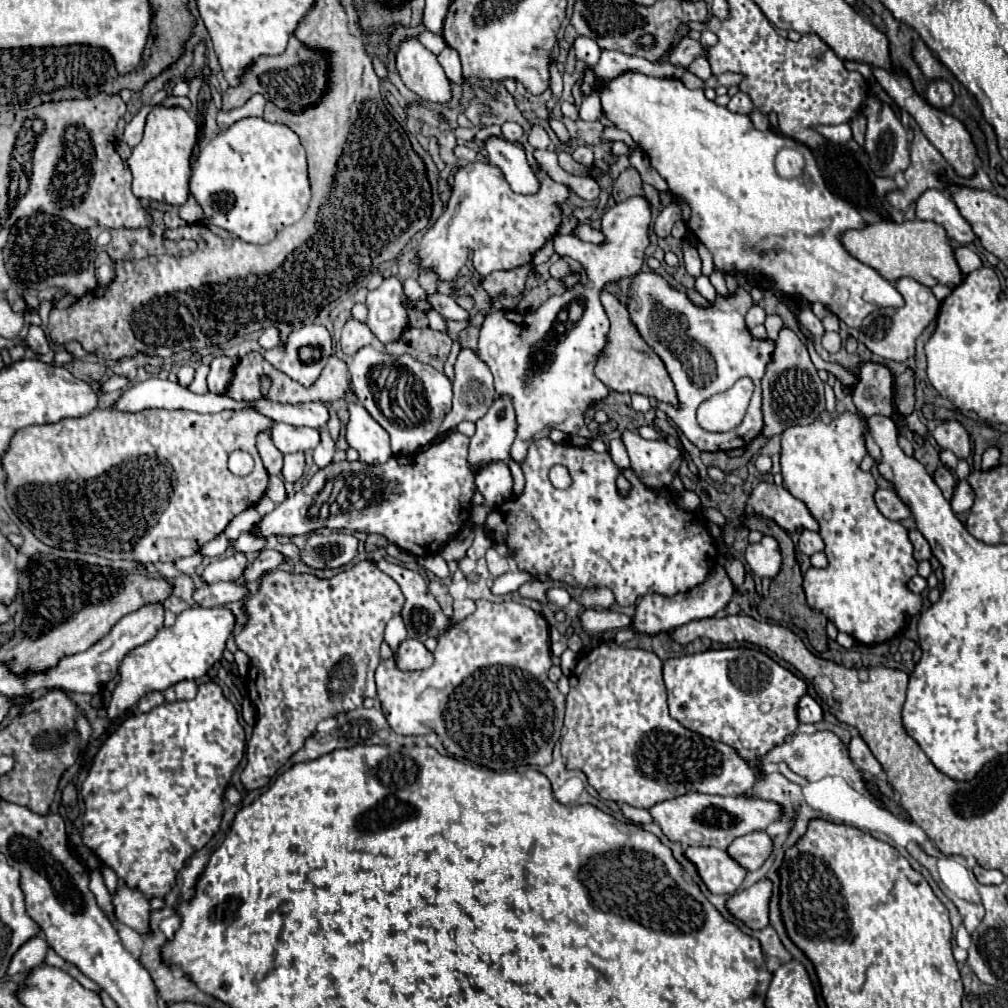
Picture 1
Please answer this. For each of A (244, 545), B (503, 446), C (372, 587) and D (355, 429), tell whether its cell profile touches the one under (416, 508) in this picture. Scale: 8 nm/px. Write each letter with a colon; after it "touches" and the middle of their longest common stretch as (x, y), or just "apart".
A: touches (259, 534)
B: touches (467, 457)
C: apart
D: touches (375, 463)

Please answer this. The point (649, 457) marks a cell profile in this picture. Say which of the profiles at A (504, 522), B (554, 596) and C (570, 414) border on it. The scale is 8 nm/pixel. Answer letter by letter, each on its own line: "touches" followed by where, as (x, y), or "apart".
A: touches (644, 484)
B: apart
C: apart

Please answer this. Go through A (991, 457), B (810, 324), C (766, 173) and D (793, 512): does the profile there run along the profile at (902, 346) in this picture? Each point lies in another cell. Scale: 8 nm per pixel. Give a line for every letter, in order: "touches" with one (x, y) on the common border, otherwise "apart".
A: apart
B: apart
C: touches (887, 307)
D: apart

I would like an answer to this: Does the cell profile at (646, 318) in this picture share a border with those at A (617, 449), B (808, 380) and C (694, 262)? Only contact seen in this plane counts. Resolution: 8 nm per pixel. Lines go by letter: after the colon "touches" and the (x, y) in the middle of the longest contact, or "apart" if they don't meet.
A: apart
B: touches (761, 389)
C: apart

